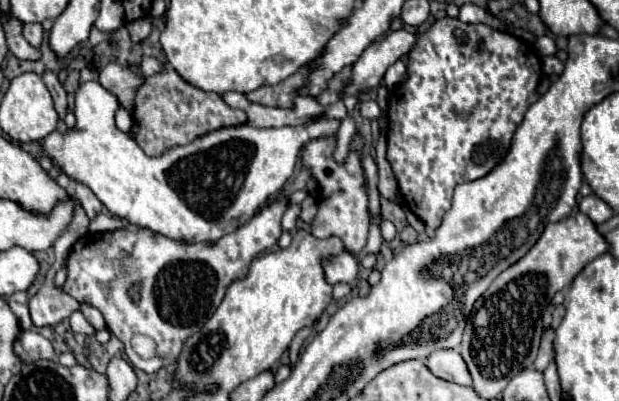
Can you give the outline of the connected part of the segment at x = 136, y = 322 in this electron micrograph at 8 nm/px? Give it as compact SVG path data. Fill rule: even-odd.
M278 200L262 208L250 224L226 234L214 246L172 242L144 228L98 234L88 232L76 240L68 254L68 280L64 284L64 292L78 302L100 310L108 330L124 344L132 366L152 374L178 360L186 340L202 330L216 312L226 288L234 280L244 278L250 262L278 242L282 234L280 218L286 208L286 200ZM134 286L140 286L138 300L130 298L130 290ZM132 334L150 336L156 342L156 354L148 360L140 358L130 346Z

